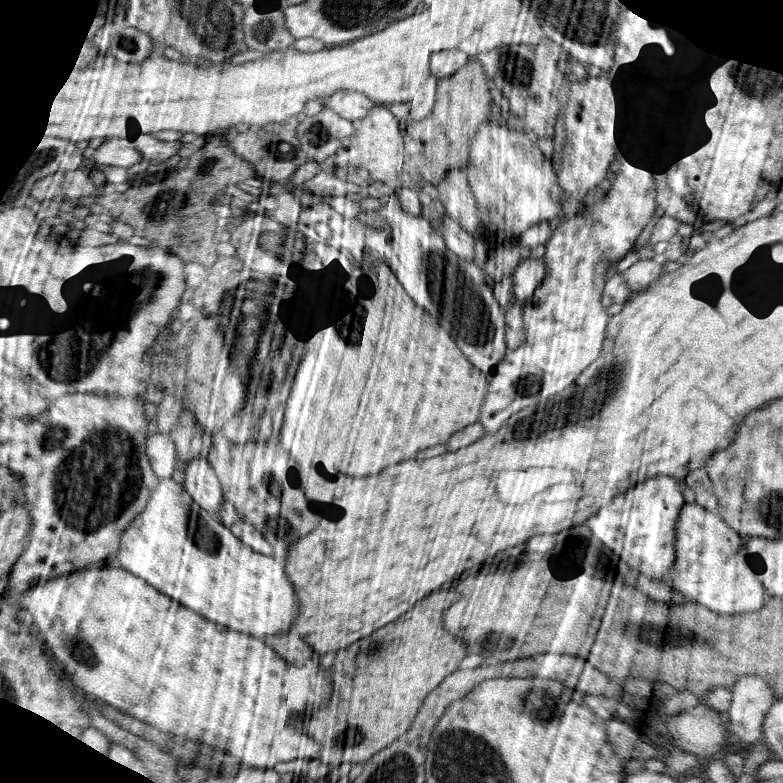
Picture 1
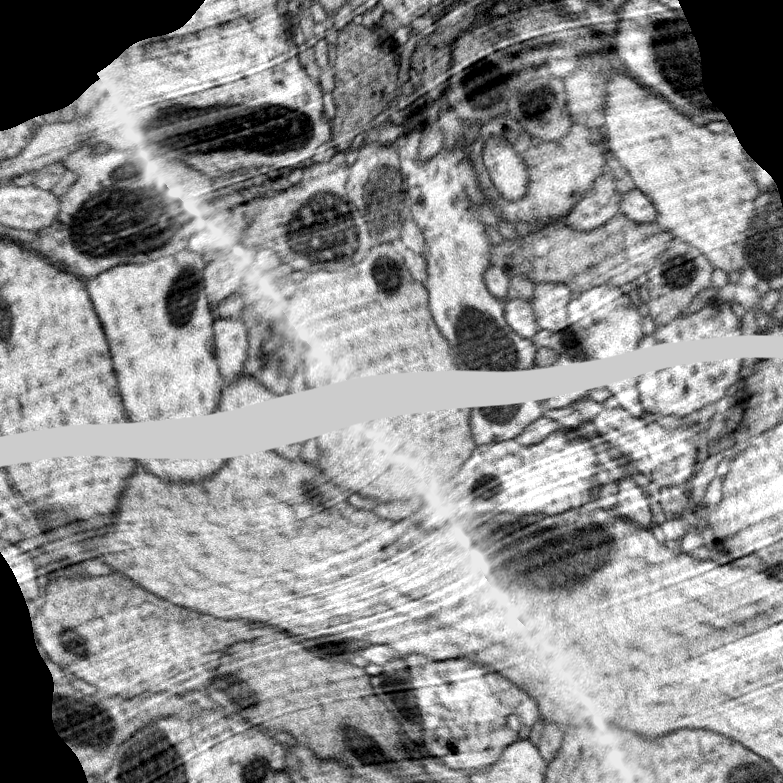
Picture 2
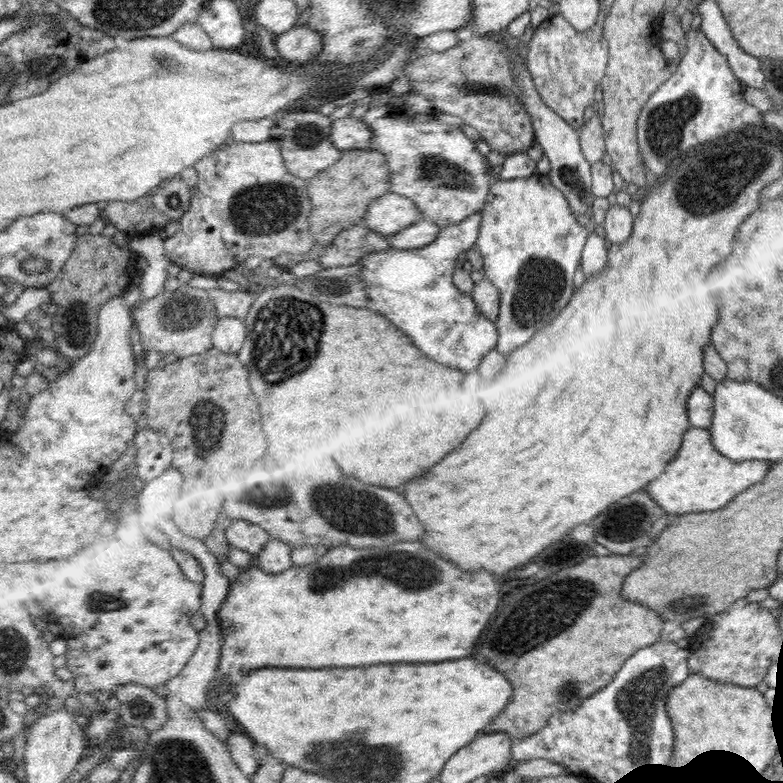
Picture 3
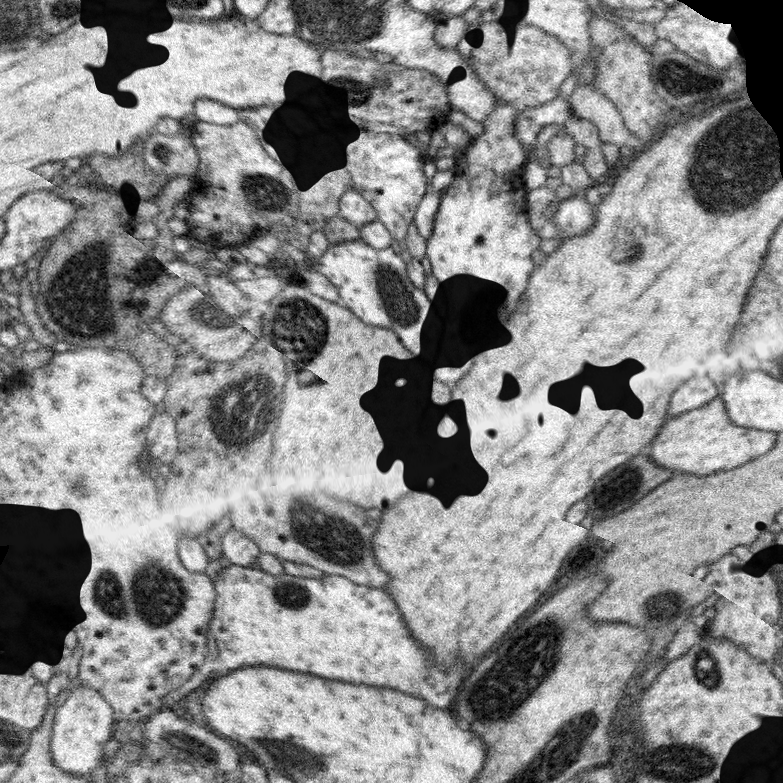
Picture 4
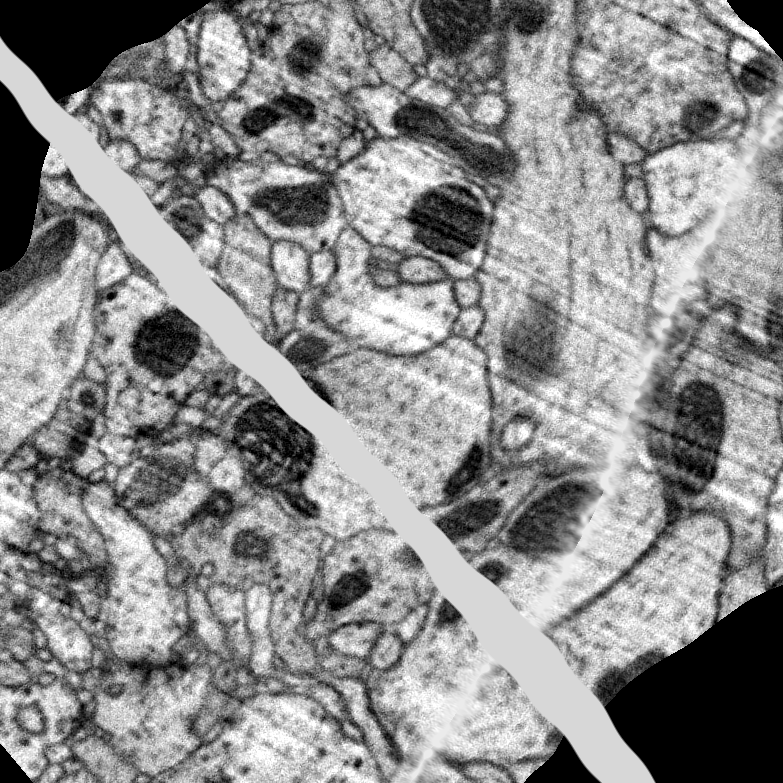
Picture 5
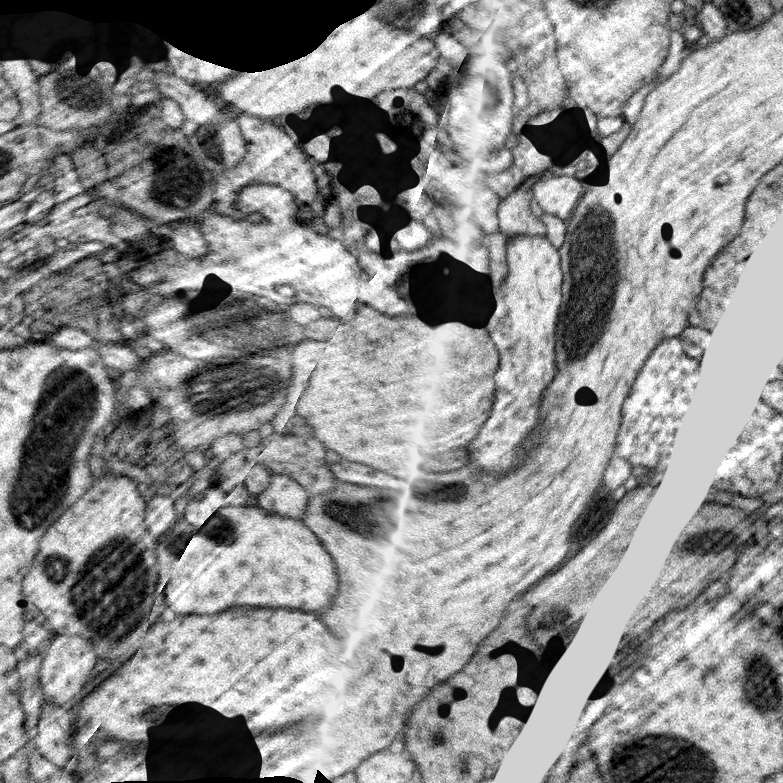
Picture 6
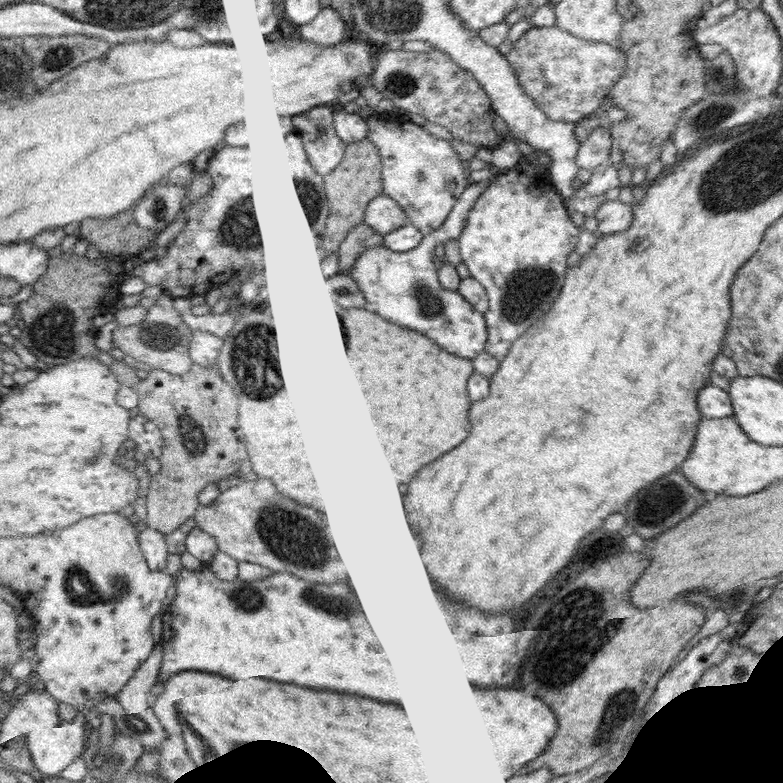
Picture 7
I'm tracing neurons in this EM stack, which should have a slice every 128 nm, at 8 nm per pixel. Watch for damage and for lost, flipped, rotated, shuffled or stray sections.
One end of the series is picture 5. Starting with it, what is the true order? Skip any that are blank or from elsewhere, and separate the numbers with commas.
5, 3, 7, 4, 1, 2, 6

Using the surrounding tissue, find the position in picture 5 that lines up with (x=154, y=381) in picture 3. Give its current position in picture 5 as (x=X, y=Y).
(x=182, y=540)

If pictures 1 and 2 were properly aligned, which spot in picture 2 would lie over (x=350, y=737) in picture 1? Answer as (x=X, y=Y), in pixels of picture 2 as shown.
(x=82, y=650)

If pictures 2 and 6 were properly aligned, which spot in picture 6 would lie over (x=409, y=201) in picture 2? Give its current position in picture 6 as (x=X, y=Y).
(x=252, y=302)

